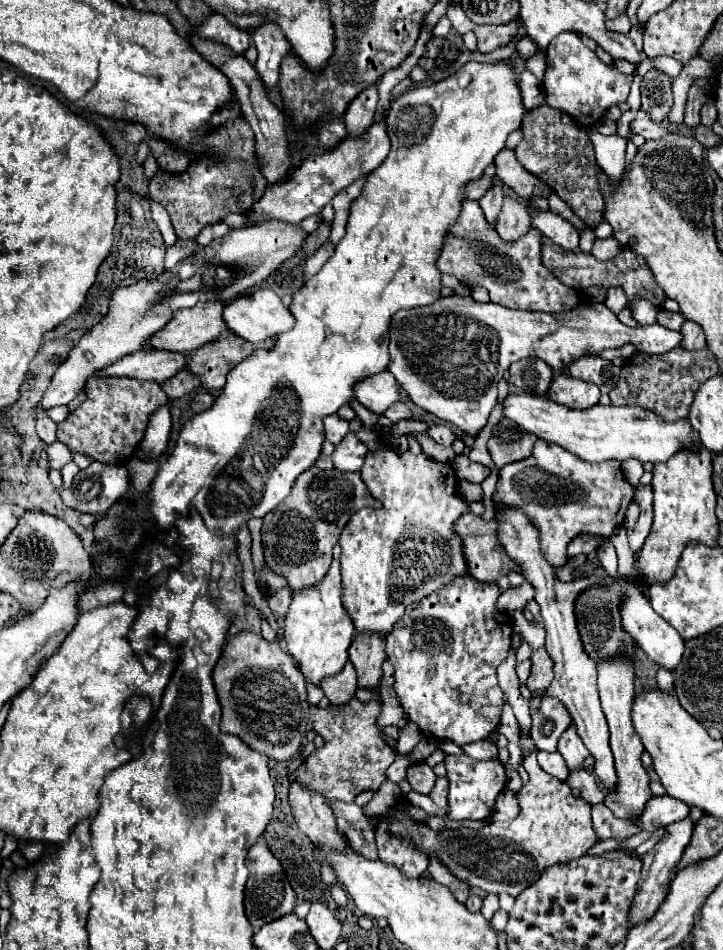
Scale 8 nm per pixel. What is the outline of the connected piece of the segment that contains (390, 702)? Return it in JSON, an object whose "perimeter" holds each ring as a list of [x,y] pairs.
{"perimeter":[[[388,690],[388,692],[382,692],[382,696],[384,696],[384,706],[382,706],[382,714],[378,718],[378,728],[384,728],[388,724],[402,728],[408,722],[408,718],[406,718],[404,710],[400,708],[396,694],[392,694],[392,690]]]}

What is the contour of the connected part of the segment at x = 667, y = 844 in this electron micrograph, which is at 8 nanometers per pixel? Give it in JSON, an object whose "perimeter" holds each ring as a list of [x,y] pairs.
{"perimeter":[[[690,816],[684,818],[684,820],[680,820],[680,822],[668,824],[664,836],[660,838],[660,842],[658,842],[646,856],[642,856],[644,866],[642,866],[640,882],[638,882],[638,886],[636,886],[636,902],[632,904],[632,914],[628,914],[628,918],[632,918],[632,926],[630,926],[630,928],[634,928],[636,924],[646,922],[648,918],[652,918],[652,914],[656,914],[658,906],[660,906],[662,900],[666,898],[668,888],[670,888],[670,882],[672,882],[674,876],[676,876],[676,864],[680,862],[686,844],[690,842],[692,828],[694,828],[694,824],[692,824]]]}

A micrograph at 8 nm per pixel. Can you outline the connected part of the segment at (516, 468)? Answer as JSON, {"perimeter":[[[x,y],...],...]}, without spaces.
{"perimeter":[[[538,440],[528,458],[512,462],[500,470],[494,502],[500,498],[502,504],[520,506],[540,530],[544,558],[554,568],[560,568],[568,560],[566,548],[572,538],[580,534],[600,538],[612,536],[614,528],[624,522],[626,500],[630,504],[632,496],[634,486],[624,478],[620,462],[608,460],[602,464],[590,464],[552,442]]]}

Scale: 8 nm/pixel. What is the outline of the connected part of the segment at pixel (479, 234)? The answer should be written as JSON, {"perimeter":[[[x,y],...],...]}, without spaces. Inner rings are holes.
{"perimeter":[[[466,200],[458,222],[450,228],[442,254],[438,258],[438,268],[444,274],[458,278],[462,284],[474,288],[482,286],[490,292],[490,300],[510,310],[544,310],[560,312],[568,310],[568,302],[580,302],[580,296],[556,280],[540,262],[540,232],[530,228],[530,232],[518,242],[502,242],[496,230],[486,222],[478,202]]]}

